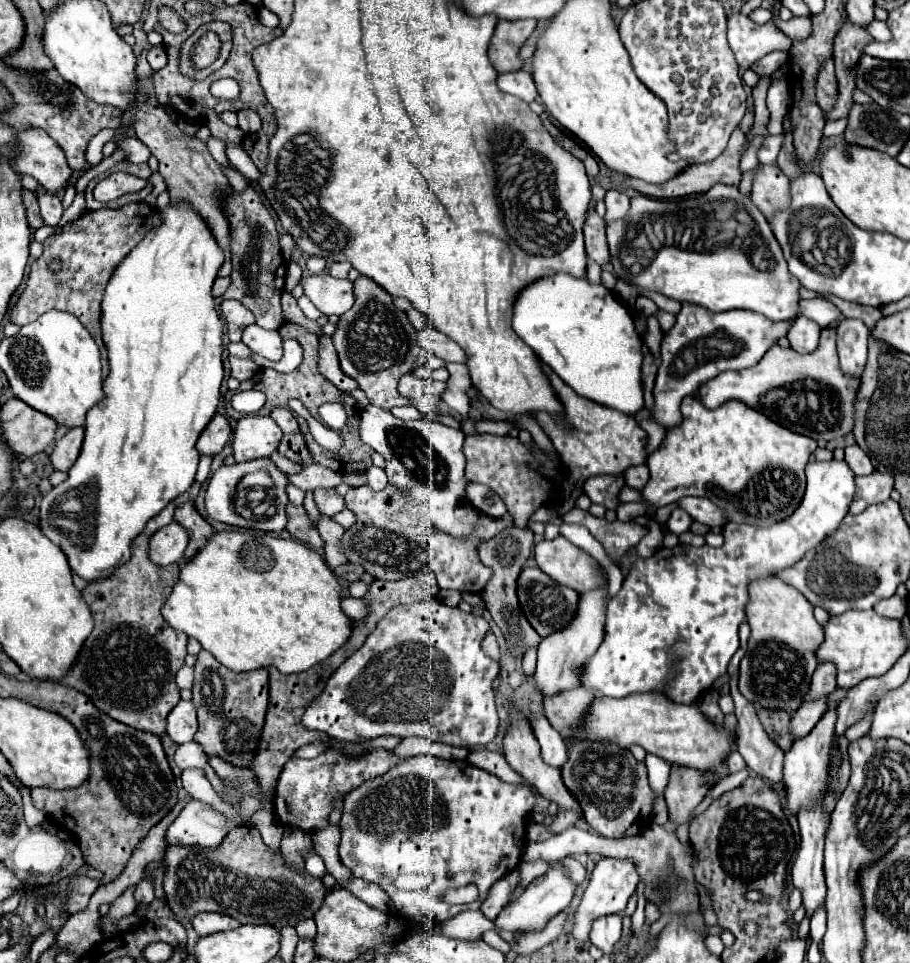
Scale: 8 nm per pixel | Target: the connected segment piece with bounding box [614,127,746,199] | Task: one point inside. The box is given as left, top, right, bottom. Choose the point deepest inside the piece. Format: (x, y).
(695, 179)

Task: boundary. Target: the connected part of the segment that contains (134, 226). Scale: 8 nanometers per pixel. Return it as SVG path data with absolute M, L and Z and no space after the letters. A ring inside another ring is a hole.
M128 203L118 209L98 209L98 211L84 211L78 219L64 225L62 235L56 233L44 241L44 253L32 263L28 283L20 301L10 311L10 321L16 325L26 325L38 319L42 313L60 309L76 315L82 325L90 331L96 339L100 353L102 353L102 377L108 377L108 355L106 345L102 341L100 329L100 301L108 279L112 277L114 269L122 263L122 259L144 239L146 233L158 229L162 223L160 213L156 207L146 203ZM60 257L62 269L52 273L48 269L48 261Z

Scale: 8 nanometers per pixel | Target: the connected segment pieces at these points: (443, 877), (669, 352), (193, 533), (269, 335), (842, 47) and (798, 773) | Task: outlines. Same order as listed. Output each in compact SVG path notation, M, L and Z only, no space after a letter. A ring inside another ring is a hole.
M416 755L344 797L340 861L352 869L354 877L380 885L402 917L446 921L462 911L480 909L490 887L520 865L528 843L526 819L534 803L530 785L504 783L468 761ZM402 875L430 877L428 887L414 891L414 903L420 905L408 905L408 891L396 885ZM468 883L478 887L478 901L448 907L438 899L448 887ZM426 893L432 903L426 901Z
M684 303L676 315L676 325L662 339L662 365L658 369L654 385L654 405L650 409L652 421L662 425L666 431L682 423L680 401L692 395L702 383L714 379L718 373L728 369L744 369L758 363L768 347L786 335L792 321L774 323L754 311L726 311L712 313L706 307L694 307Z
M186 501L184 505L180 505L178 509L176 509L176 513L174 513L174 519L188 531L188 535L190 535L190 541L192 543L188 543L188 549L186 549L186 555L184 555L184 559L190 559L204 543L206 543L206 539L214 533L214 529L212 529L212 525L196 511L196 507L194 507L194 503L192 501Z
M254 323L244 329L242 341L254 353L258 353L270 361L278 361L282 357L282 337L278 331L266 331Z
M850 19L844 21L842 29L838 31L834 39L834 65L836 65L836 81L838 81L838 95L834 101L834 107L830 111L824 111L826 121L836 121L846 117L848 107L852 105L852 91L854 91L854 75L852 67L858 63L862 55L864 43L872 41L866 29L858 27L856 23L850 23Z
M836 689L834 693L828 695L828 707L822 719L814 725L810 735L798 739L792 743L790 751L784 755L784 785L786 785L786 803L792 813L798 813L800 807L814 807L826 791L828 783L828 751L830 751L830 741L834 733L834 723L836 723L836 707L838 703L846 697L846 689Z

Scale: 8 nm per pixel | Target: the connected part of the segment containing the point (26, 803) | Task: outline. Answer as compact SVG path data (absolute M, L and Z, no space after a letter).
M24 786L24 791L22 792L22 803L25 821L30 828L33 828L41 825L46 817L42 811L34 807L30 797L30 791L30 788Z

